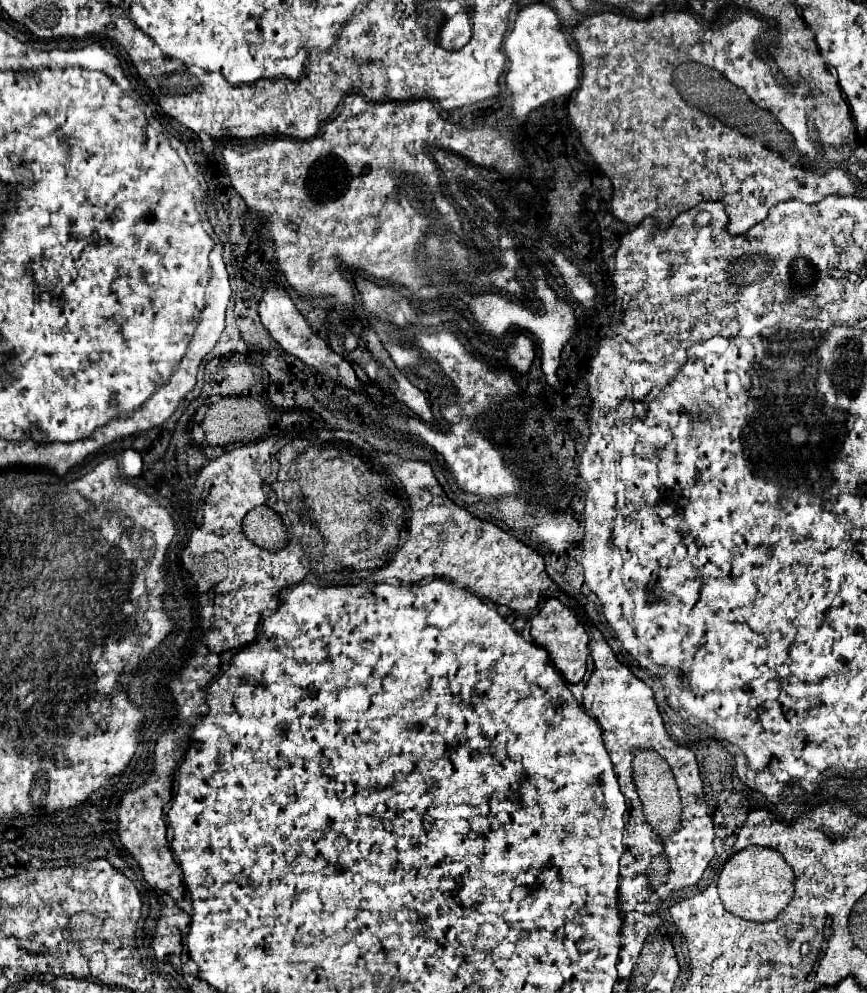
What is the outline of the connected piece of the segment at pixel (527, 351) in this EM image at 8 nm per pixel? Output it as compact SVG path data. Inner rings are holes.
M518 334L512 344L508 346L506 351L507 365L516 370L518 374L526 374L536 352L534 352L534 342L532 338L528 338L526 334Z

